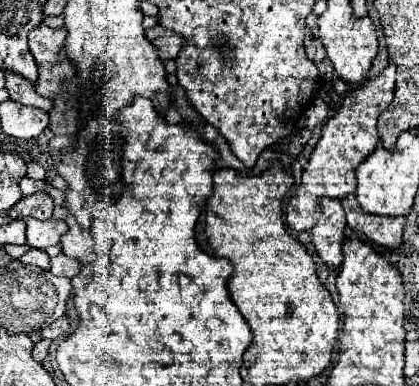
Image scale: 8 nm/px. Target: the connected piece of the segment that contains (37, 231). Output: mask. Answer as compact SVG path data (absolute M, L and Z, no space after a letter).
M27 218L27 244L31 248L39 248L45 250L47 246L59 244L59 238L67 232L67 224L63 220L35 220L35 218Z

